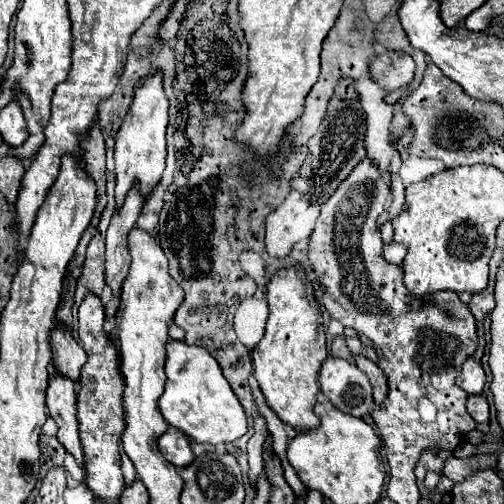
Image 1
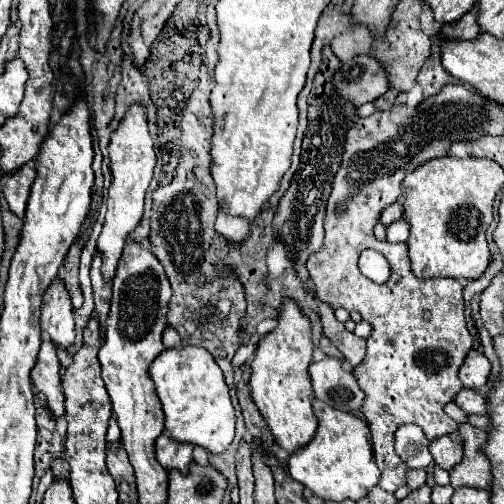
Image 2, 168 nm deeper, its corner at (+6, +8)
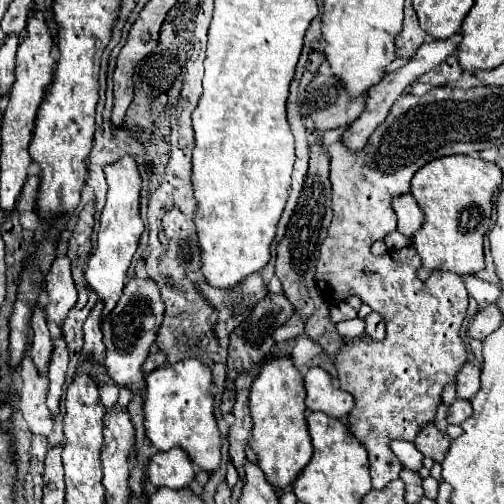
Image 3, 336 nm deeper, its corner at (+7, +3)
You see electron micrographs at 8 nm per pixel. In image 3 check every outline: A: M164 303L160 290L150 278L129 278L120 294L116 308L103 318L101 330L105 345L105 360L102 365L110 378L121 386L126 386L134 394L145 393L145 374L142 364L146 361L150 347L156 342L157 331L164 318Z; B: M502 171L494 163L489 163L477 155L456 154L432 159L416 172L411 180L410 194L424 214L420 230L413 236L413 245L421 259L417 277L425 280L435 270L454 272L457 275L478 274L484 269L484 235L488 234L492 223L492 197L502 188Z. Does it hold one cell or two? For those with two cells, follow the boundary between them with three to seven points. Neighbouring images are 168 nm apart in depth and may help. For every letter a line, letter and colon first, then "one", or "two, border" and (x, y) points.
A: one
B: one

